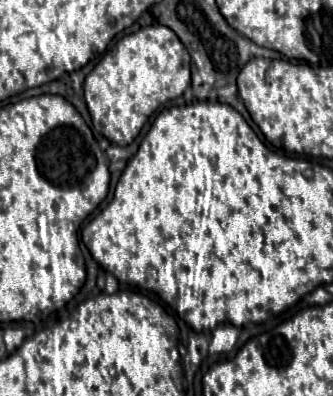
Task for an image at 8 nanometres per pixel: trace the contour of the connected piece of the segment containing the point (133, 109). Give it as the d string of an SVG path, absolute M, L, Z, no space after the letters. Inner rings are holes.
M155 24L121 38L85 78L85 102L93 128L109 142L131 144L149 116L171 98L181 96L191 84L191 56L167 26Z

